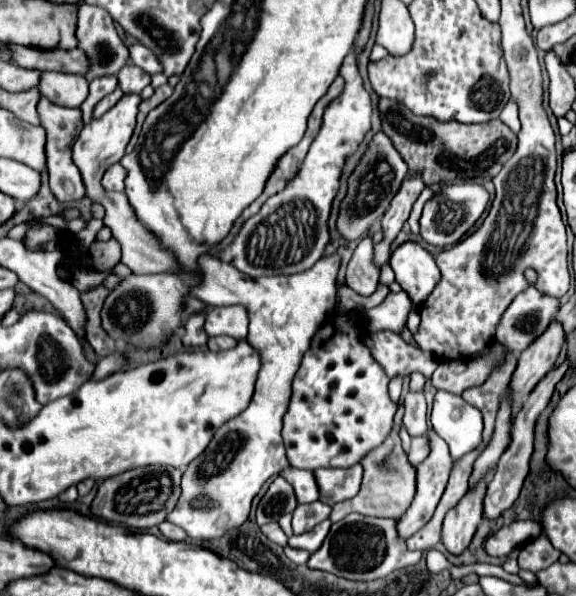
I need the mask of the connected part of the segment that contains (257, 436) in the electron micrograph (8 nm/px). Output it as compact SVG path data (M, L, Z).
M201 255L197 259L197 267L199 267L201 283L191 287L191 295L211 307L243 305L249 315L247 341L259 353L259 359L261 359L261 369L257 375L255 393L251 397L251 403L235 419L229 419L225 425L221 425L217 429L217 433L213 435L209 447L197 459L193 459L189 463L189 467L185 469L183 479L181 479L179 503L167 517L169 523L183 527L191 539L205 541L205 539L221 537L225 531L245 523L245 519L249 517L251 501L259 493L261 485L269 477L277 475L281 469L285 469L289 465L287 457L285 457L283 439L281 439L281 425L283 425L283 415L287 413L287 405L291 399L291 381L299 369L303 353L311 345L313 335L317 333L317 329L325 323L329 313L333 311L335 289L337 289L335 277L337 277L337 269L339 269L339 257L337 255L323 257L305 273L257 277L257 279L253 279L249 275L241 275L241 271L237 271L231 263L225 263L213 255Z

